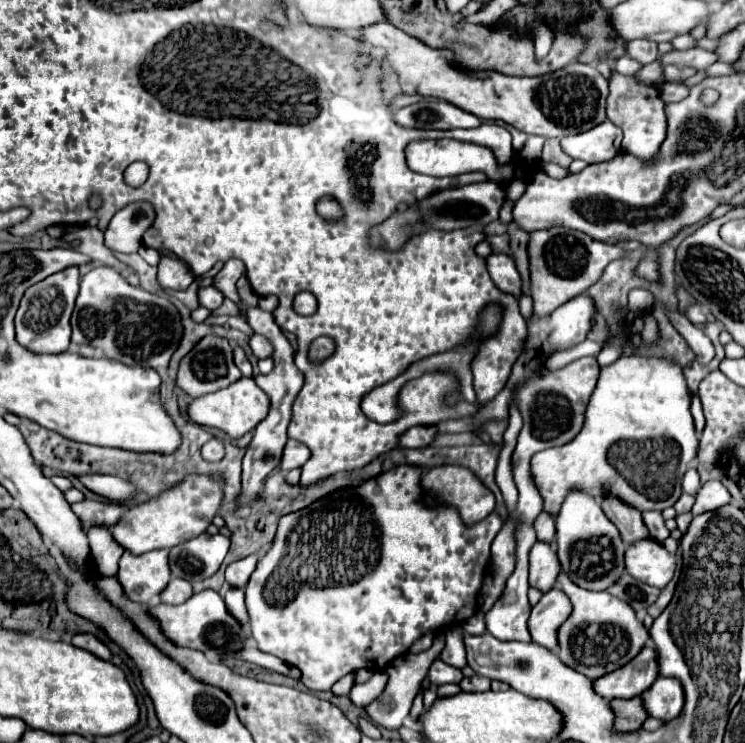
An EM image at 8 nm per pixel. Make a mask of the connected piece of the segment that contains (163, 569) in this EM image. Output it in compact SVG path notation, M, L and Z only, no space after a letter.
M157 549L143 555L135 555L131 551L125 551L119 561L117 577L133 601L147 603L153 595L159 595L169 579L169 551Z

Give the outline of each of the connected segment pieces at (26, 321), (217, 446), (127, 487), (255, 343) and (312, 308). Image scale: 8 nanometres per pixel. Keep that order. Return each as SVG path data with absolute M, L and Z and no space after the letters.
M69 267L59 273L53 273L45 277L43 281L31 285L17 309L15 315L15 331L17 331L17 341L35 351L35 353L63 353L69 347L69 337L71 337L71 327L69 327L69 317L73 313L75 297L79 291L79 267Z
M211 439L201 447L201 455L207 461L219 461L223 457L223 453L225 453L225 449L223 449L223 443L219 439Z
M93 473L93 475L83 475L79 479L87 489L91 489L93 493L99 493L111 501L125 503L135 493L135 487L129 481L123 481L113 475L95 475Z
M256 333L250 337L249 346L253 354L259 359L270 357L273 353L273 347L269 341L262 335Z
M301 291L295 301L293 301L293 309L299 313L299 315L311 315L317 310L317 300L311 293L307 291Z

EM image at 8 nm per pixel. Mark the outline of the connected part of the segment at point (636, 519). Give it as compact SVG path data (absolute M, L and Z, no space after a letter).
M607 493L601 499L601 507L607 513L607 517L617 525L617 529L619 529L625 543L633 543L633 541L649 537L647 527L643 527L639 509L623 503L619 497L615 497L611 493Z

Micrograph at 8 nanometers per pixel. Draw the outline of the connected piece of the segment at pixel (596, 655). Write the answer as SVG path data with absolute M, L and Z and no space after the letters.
M563 573L559 575L557 585L571 597L573 603L571 617L567 619L567 623L563 623L563 627L559 627L559 657L571 669L583 673L589 679L599 679L627 665L649 641L649 631L637 619L631 605L627 605L625 601L611 597L607 591L583 589L567 579Z

